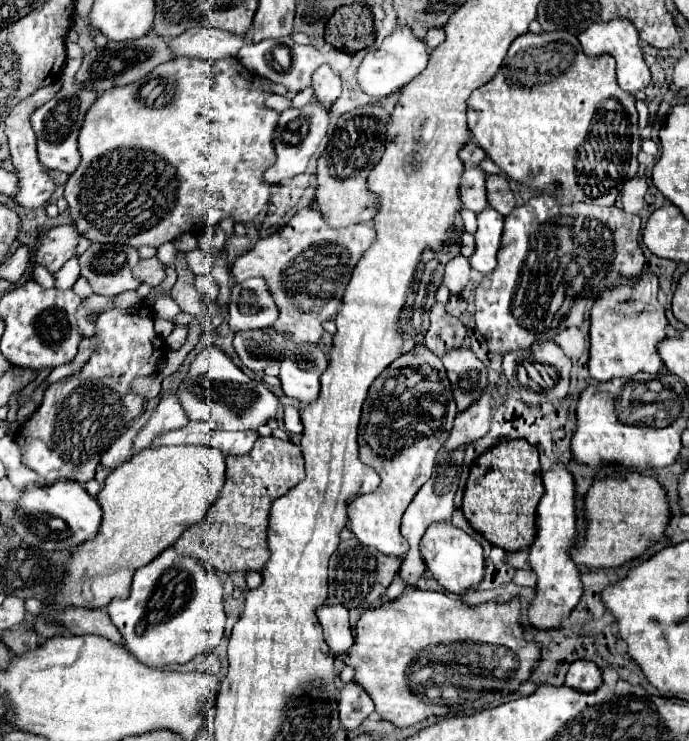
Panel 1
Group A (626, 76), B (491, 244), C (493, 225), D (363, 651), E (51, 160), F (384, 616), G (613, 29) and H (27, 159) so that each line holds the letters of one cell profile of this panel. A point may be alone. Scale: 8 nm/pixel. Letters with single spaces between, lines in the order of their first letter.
A G
B C
D F
E
H

